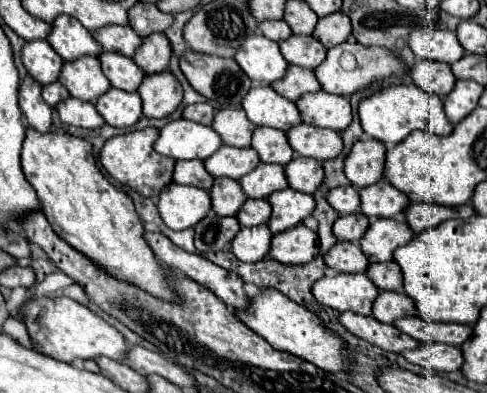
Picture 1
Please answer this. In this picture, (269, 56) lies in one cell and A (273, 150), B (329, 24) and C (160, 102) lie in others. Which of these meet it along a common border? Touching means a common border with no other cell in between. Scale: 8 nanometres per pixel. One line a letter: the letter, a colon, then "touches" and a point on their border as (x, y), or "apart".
A: apart
B: apart
C: apart

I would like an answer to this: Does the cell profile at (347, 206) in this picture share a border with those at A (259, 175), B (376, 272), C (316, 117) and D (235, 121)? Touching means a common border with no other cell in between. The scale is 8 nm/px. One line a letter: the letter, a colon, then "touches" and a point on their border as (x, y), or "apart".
A: apart
B: apart
C: apart
D: apart

